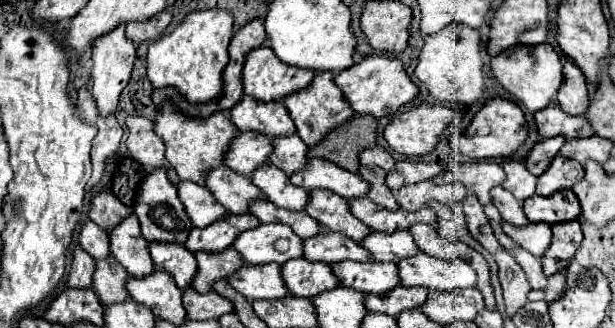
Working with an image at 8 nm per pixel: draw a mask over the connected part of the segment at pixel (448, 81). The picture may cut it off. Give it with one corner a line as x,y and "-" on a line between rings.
449,23
437,35
423,37
425,43
423,43
415,73
419,81
427,85
427,89
439,103
453,101
453,103
463,103
463,105
475,105
483,97
483,91
485,91
481,39
477,31
467,29
467,41
461,41
459,29
461,29
459,23

